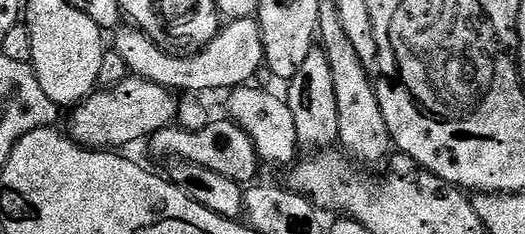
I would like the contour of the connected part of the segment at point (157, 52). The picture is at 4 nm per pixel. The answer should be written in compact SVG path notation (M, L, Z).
M246 17L240 21L228 20L226 24L202 46L203 50L200 53L195 53L192 57L179 57L180 55L175 53L166 53L153 44L146 33L134 27L120 28L114 34L116 37L113 49L121 55L121 59L125 61L128 70L134 76L143 77L146 81L152 81L166 89L172 91L184 89L187 93L207 93L210 89L230 91L254 82L251 80L258 75L259 69L261 73L265 62L263 36L255 17Z

